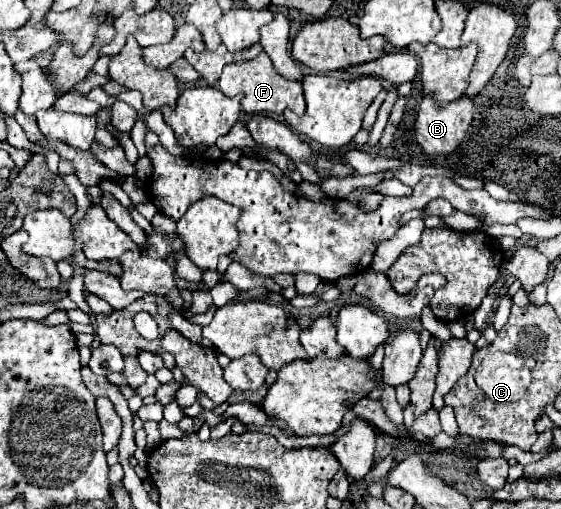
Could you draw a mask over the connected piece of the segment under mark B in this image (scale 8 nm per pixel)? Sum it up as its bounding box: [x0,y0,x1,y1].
[415,97,473,155]

